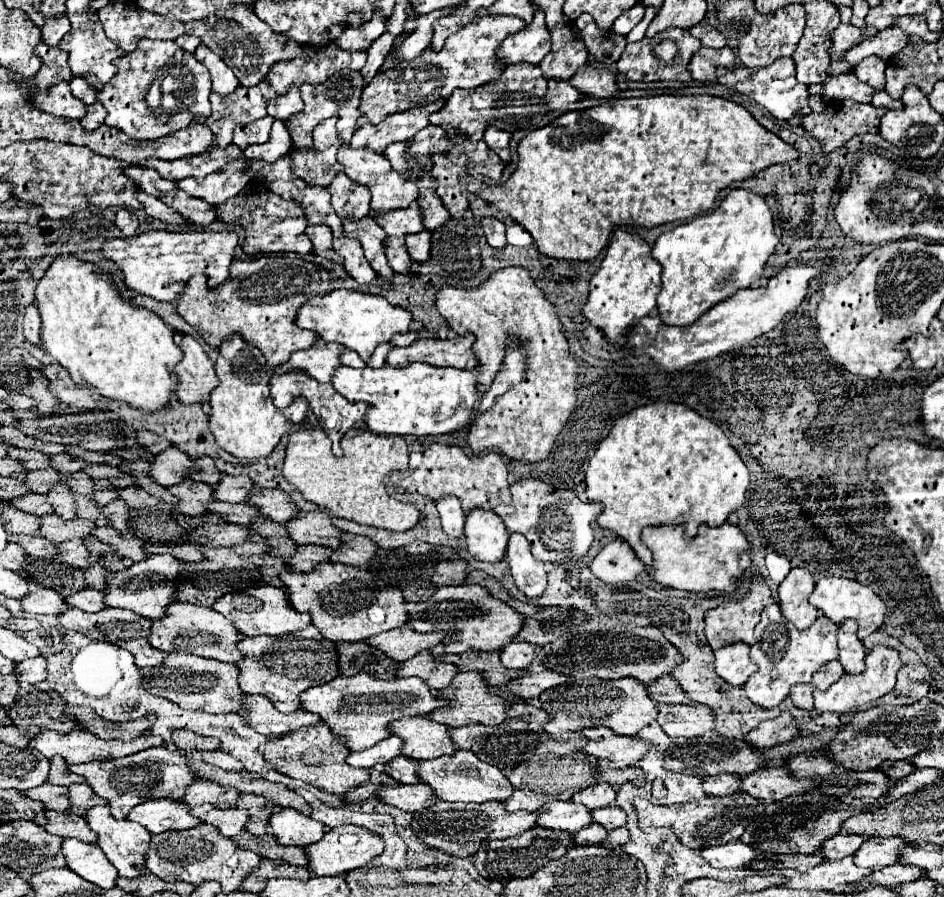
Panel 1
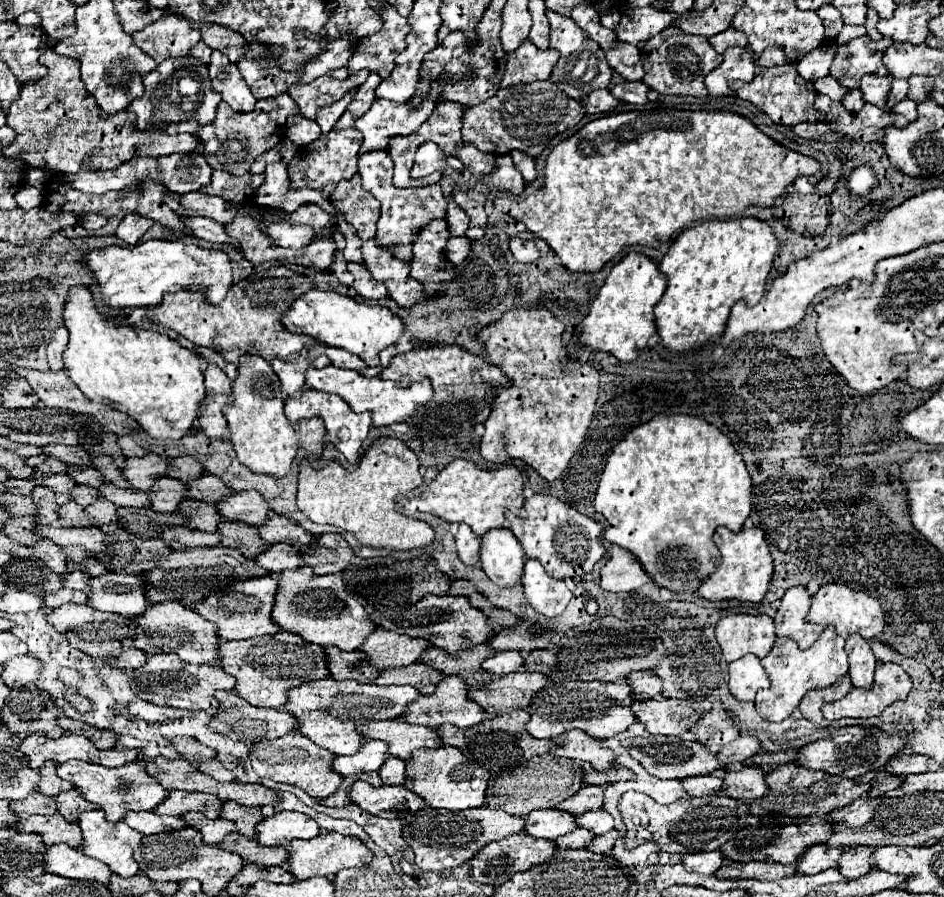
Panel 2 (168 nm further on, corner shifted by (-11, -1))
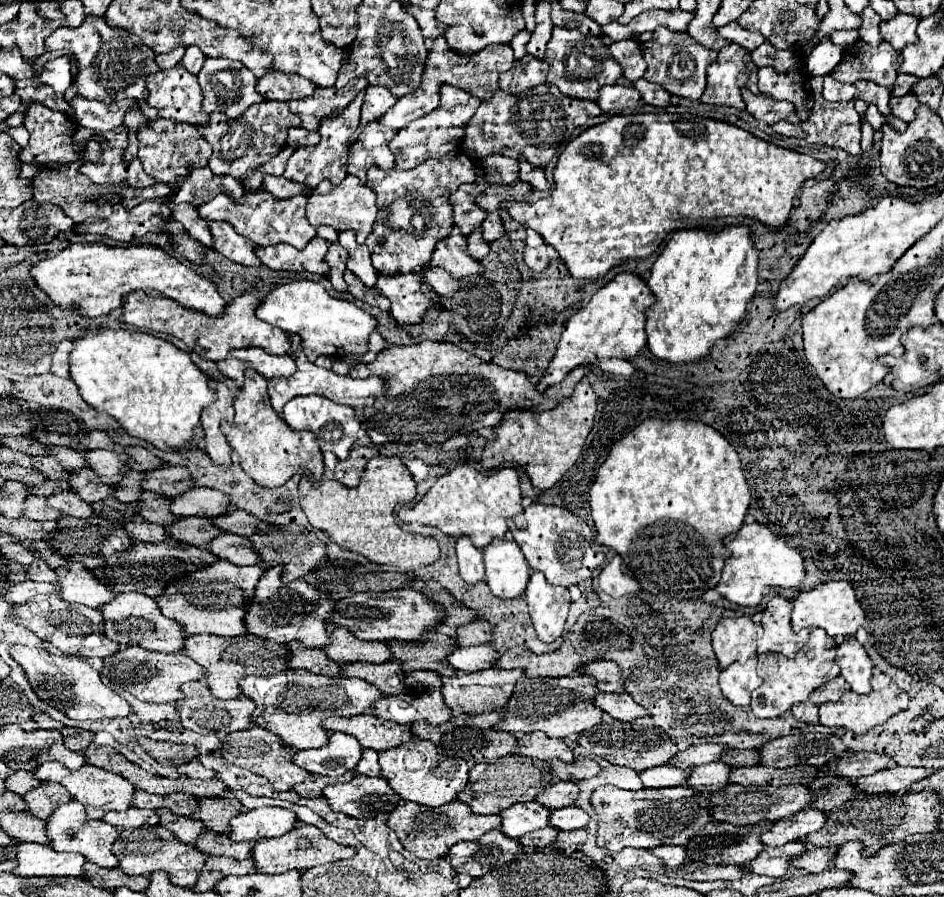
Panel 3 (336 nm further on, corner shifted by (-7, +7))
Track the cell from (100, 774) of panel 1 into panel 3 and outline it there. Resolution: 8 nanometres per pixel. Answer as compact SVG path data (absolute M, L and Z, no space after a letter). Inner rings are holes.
M46 761L36 769L34 775L44 781L62 783L66 787L66 791L70 791L70 795L86 807L86 811L92 819L102 819L102 815L106 815L108 811L124 811L124 809L132 807L132 799L136 793L134 783L130 783L122 775L110 773L110 771L106 771L102 767L94 767L94 765L84 765L78 771L70 771L68 767L62 767L62 763Z

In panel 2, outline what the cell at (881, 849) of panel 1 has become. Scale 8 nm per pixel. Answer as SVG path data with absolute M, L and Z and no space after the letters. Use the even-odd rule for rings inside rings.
M852 847L852 849L844 851L840 861L836 863L838 871L846 879L854 879L854 877L870 873L872 871L872 867L870 867L870 851L874 851L874 849L872 847Z

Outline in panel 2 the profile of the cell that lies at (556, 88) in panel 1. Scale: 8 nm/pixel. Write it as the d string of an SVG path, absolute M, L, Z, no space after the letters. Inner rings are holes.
M598 89L592 91L586 99L582 99L582 105L586 107L588 113L594 115L594 113L612 113L620 105L620 101L614 95L610 95L608 89Z

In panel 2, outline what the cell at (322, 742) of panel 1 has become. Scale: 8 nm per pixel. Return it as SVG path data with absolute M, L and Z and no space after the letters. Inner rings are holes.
M294 731L272 741L258 741L250 747L250 763L258 777L268 777L274 779L276 783L290 783L306 791L310 797L318 797L318 799L332 795L336 787L342 783L342 777L330 771L330 759L334 759L330 751L322 751L320 747L314 747L310 739Z

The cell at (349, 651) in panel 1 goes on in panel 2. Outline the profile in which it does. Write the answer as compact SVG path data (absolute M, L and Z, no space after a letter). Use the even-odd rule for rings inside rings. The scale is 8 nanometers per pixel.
M326 647L326 661L332 679L344 681L352 679L358 683L374 683L378 671L366 663L366 655L358 655L358 651L338 651L334 647Z

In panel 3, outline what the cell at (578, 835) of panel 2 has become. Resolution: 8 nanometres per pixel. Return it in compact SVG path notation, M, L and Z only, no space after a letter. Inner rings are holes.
M544 827L544 829L538 829L538 831L532 831L530 835L524 835L520 839L520 843L524 847L548 847L548 845L554 845L556 843L556 837L558 837L558 829L556 827Z

